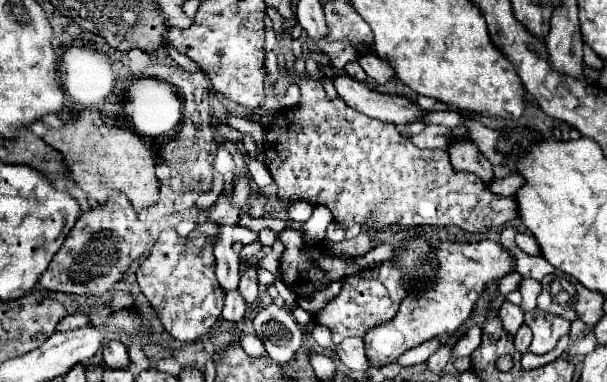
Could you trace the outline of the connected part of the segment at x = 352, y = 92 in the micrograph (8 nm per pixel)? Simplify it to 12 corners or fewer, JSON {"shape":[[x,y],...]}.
{"shape":[[339,75],[339,97],[367,117],[401,127],[427,115],[407,97]]}

